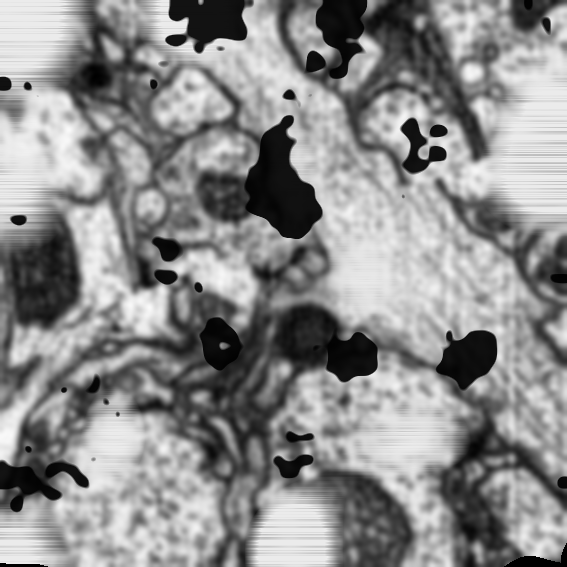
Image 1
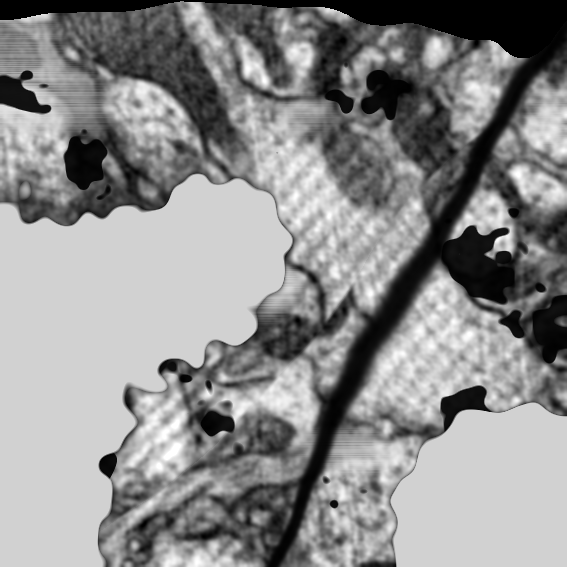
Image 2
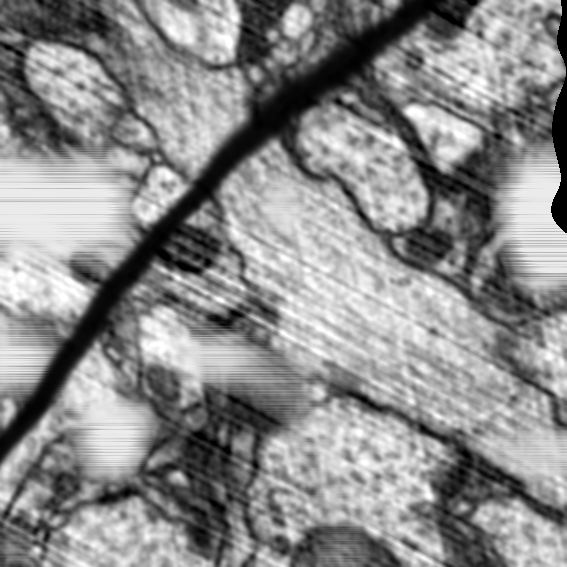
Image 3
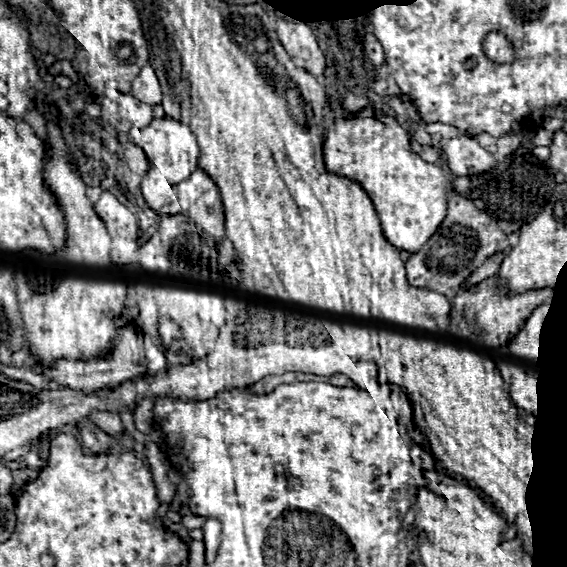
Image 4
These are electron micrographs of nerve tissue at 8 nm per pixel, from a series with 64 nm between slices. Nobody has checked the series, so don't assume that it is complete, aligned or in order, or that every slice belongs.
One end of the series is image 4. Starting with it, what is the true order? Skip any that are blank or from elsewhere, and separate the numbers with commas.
4, 2, 1, 3

